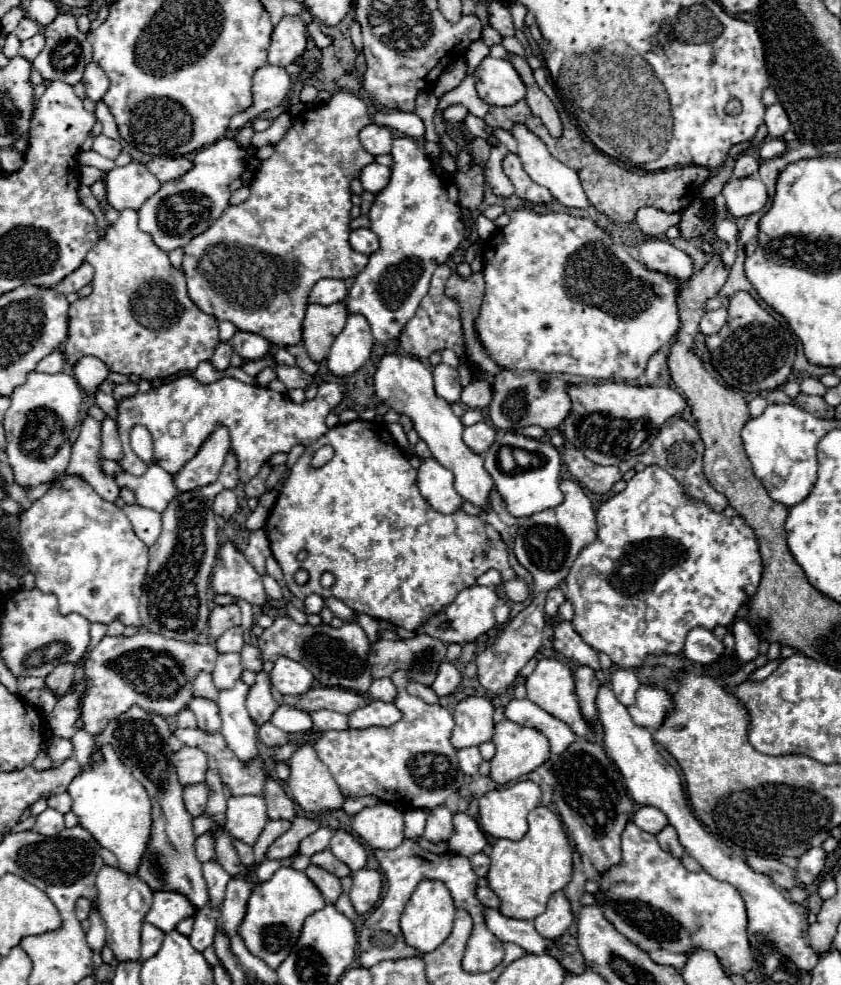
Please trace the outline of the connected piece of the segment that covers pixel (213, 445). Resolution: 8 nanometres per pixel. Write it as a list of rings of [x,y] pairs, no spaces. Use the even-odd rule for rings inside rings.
[[[217,425],[217,429],[201,445],[197,455],[189,459],[183,465],[183,469],[175,475],[175,487],[179,491],[193,491],[211,485],[219,477],[229,447],[231,443],[229,443],[227,427]]]

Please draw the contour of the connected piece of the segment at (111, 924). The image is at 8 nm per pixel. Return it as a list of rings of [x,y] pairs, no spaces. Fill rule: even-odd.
[[[103,865],[97,873],[97,907],[107,925],[107,943],[113,949],[113,955],[119,961],[139,961],[141,951],[141,925],[153,903],[153,893],[145,881],[139,877],[127,875],[117,867]]]

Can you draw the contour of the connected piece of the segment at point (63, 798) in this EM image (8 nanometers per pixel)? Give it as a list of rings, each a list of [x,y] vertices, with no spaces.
[[[61,793],[61,795],[51,795],[51,797],[47,799],[47,803],[49,803],[51,809],[55,809],[55,811],[59,811],[59,813],[65,815],[65,813],[71,811],[73,799],[69,797],[69,793]]]

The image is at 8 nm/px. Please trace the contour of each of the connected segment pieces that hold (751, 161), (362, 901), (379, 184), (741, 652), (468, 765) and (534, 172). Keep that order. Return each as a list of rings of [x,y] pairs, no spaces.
[[[743,153],[735,163],[735,177],[751,177],[757,173],[757,169],[759,169],[759,161],[753,155]]]
[[[359,869],[353,875],[353,887],[349,891],[351,903],[357,913],[367,913],[381,901],[383,875],[373,869]]]
[[[379,163],[367,165],[361,173],[361,185],[365,187],[365,191],[379,193],[381,189],[385,189],[387,183],[389,183],[389,167],[383,167]]]
[[[741,619],[733,623],[733,635],[735,635],[735,653],[741,661],[753,661],[759,655],[759,637],[753,633],[753,627],[749,621]]]
[[[465,747],[465,749],[459,749],[457,751],[457,759],[461,763],[461,769],[467,773],[467,775],[477,775],[477,769],[483,761],[481,753],[477,747]]]
[[[513,125],[511,133],[513,133],[515,141],[517,141],[517,147],[519,147],[519,149],[517,149],[517,155],[519,155],[521,163],[523,163],[523,169],[525,169],[525,173],[527,173],[535,183],[545,185],[545,187],[553,193],[553,197],[555,197],[559,203],[563,203],[565,207],[579,207],[579,209],[583,209],[583,207],[589,205],[589,201],[587,201],[587,197],[585,197],[585,191],[583,191],[583,187],[581,187],[581,181],[579,181],[579,177],[577,177],[577,171],[573,171],[573,169],[569,169],[567,165],[563,165],[563,163],[559,163],[557,159],[553,159],[551,153],[549,153],[549,149],[547,149],[547,145],[545,145],[531,129],[525,129],[525,125]]]

